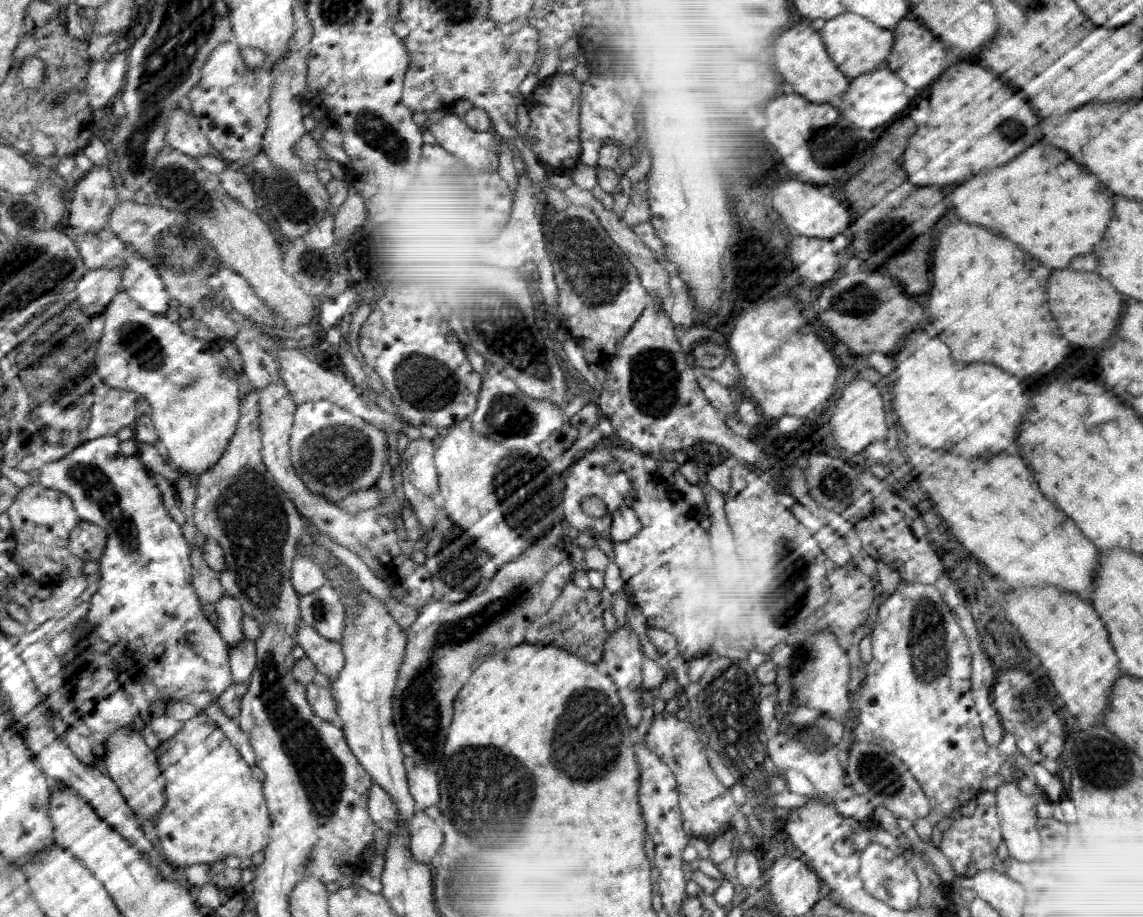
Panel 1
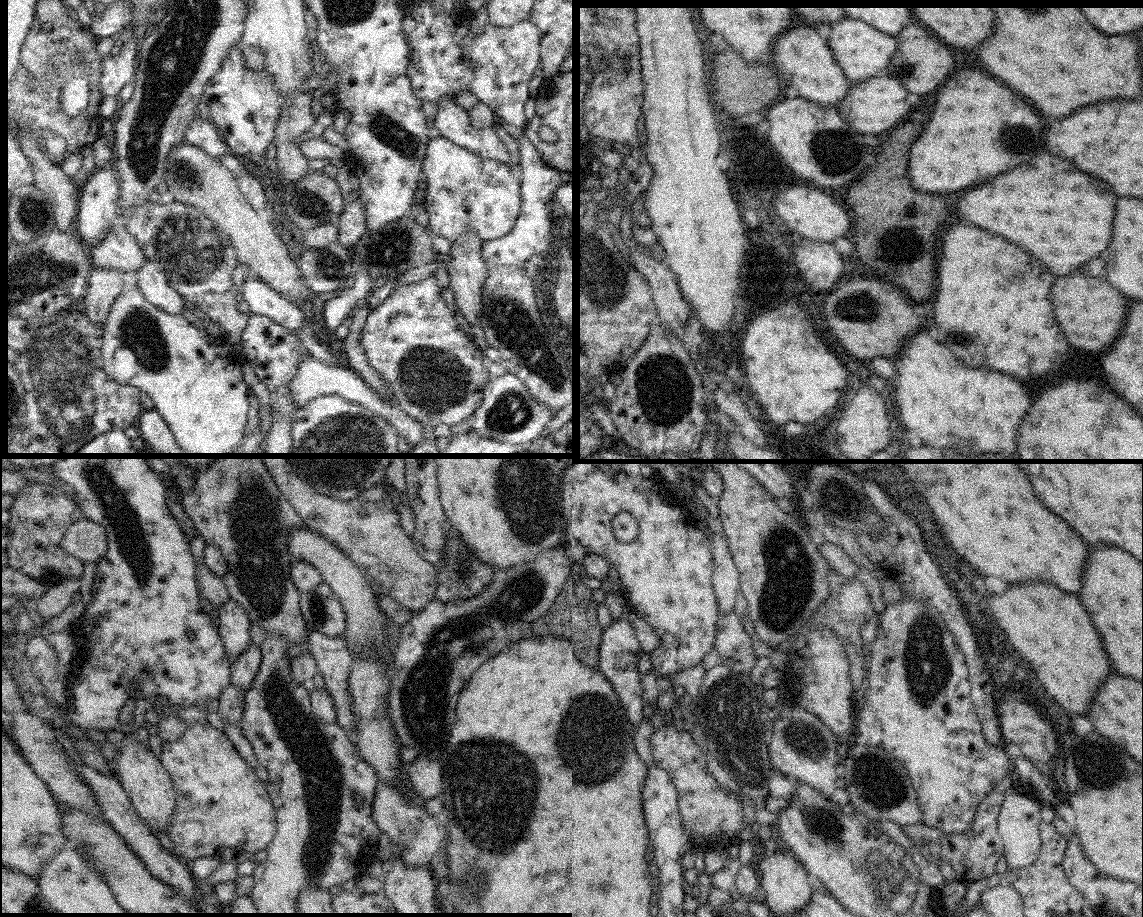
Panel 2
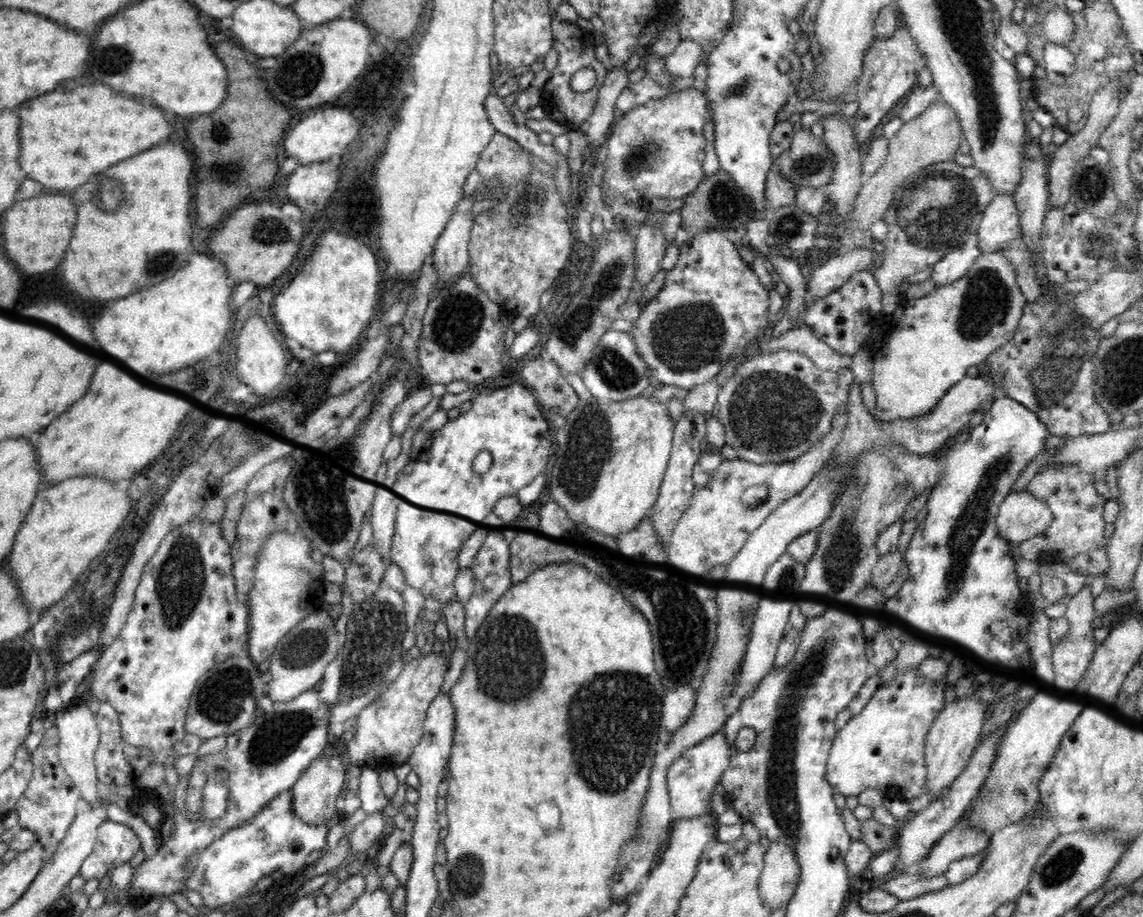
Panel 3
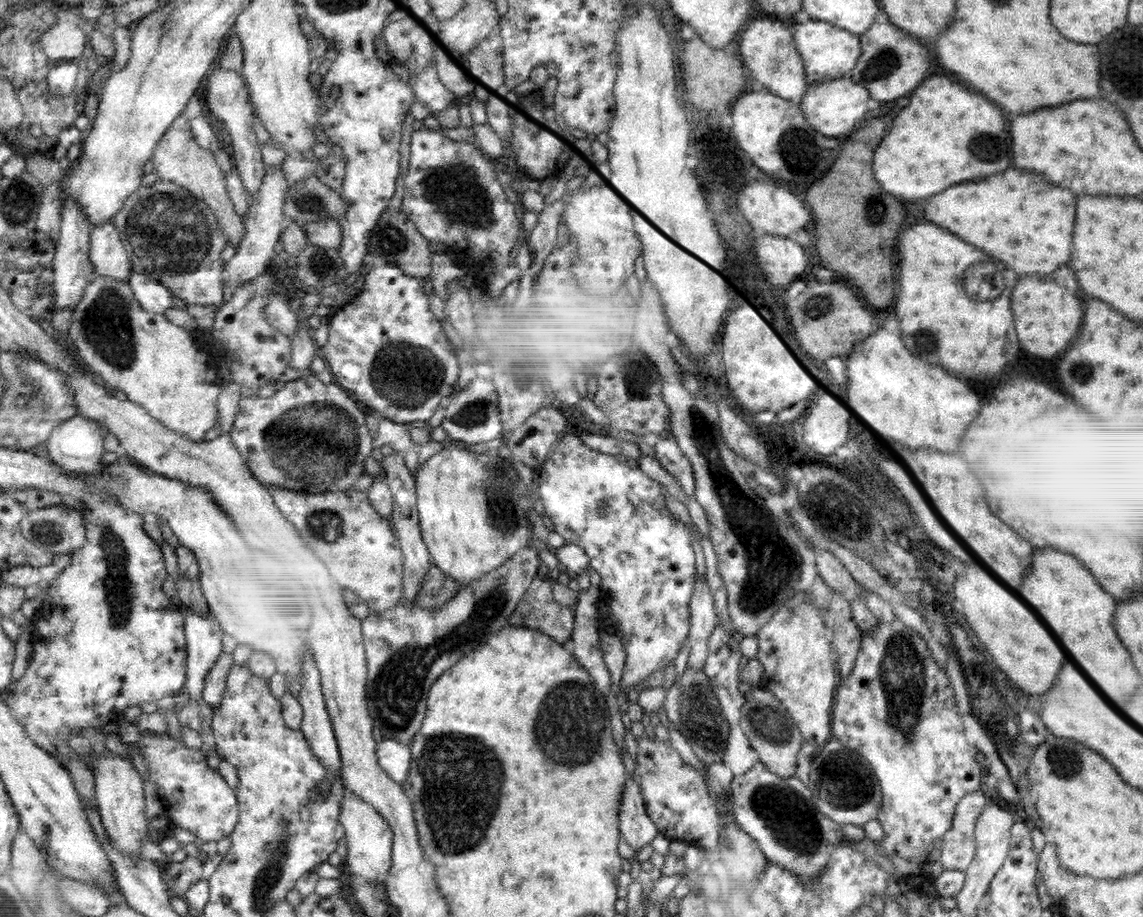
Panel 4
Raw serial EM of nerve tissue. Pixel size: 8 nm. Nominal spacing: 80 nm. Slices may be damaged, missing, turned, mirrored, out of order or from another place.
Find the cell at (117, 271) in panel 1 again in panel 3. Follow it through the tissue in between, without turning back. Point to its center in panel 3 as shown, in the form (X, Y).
(1029, 289)

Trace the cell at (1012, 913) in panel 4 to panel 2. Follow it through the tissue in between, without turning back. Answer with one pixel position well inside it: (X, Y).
(1047, 897)

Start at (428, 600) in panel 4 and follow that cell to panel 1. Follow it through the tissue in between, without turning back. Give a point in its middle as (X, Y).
(461, 571)

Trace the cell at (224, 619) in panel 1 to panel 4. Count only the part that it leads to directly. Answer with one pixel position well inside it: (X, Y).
(205, 633)

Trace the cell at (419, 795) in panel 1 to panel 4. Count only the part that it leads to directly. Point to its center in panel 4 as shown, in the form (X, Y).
(395, 758)

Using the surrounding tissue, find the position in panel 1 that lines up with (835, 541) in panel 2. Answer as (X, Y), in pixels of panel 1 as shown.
(837, 536)

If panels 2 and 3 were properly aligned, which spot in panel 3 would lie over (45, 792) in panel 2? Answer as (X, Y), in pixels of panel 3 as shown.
(1064, 733)

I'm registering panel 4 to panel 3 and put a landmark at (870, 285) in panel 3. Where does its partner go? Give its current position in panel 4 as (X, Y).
(227, 313)

